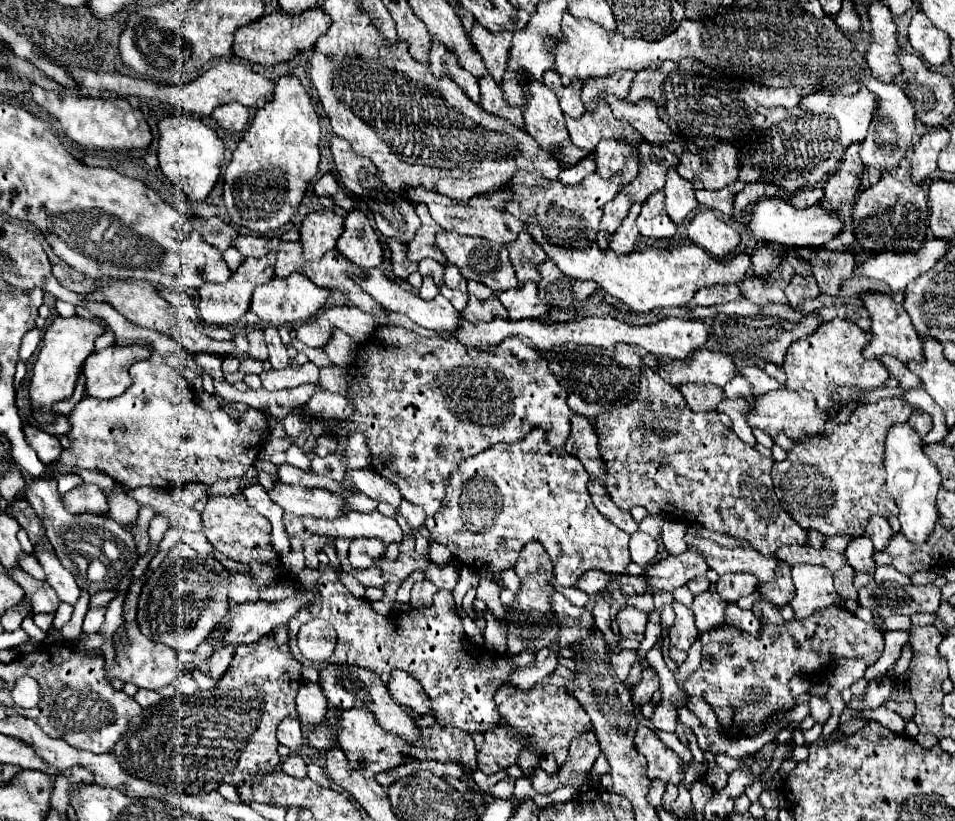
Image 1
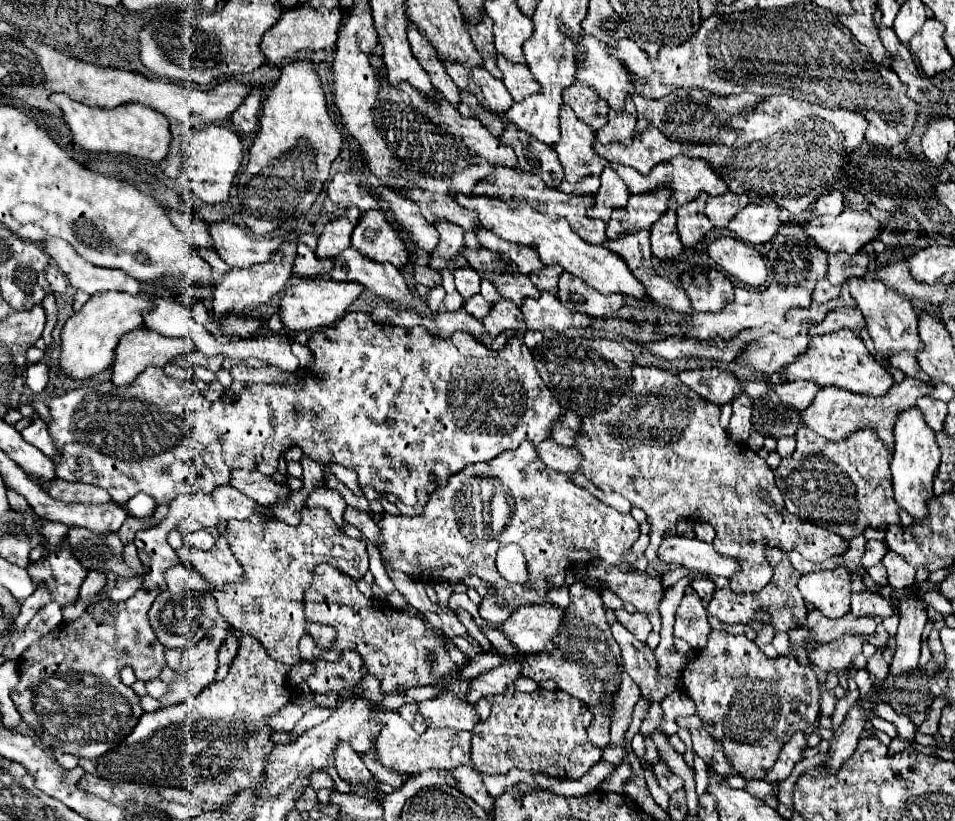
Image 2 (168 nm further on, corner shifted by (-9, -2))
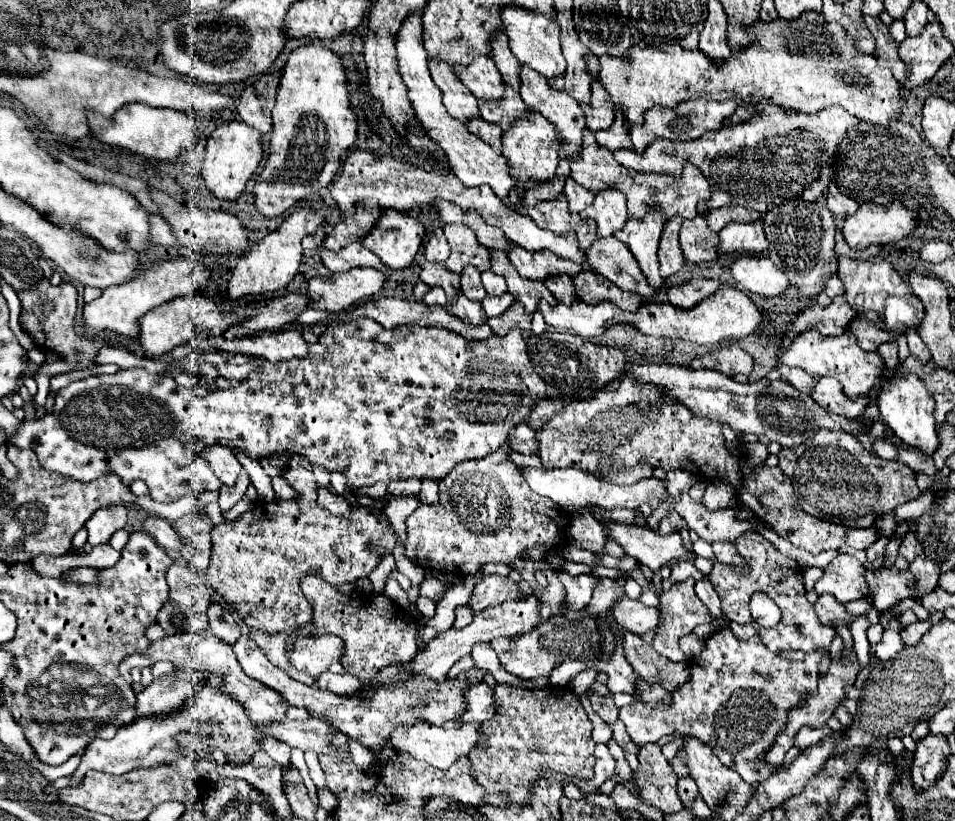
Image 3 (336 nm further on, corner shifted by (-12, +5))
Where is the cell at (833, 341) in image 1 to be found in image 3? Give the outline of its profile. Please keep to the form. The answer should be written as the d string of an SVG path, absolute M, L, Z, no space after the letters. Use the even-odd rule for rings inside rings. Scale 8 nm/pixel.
M817 331L799 333L797 337L791 339L787 349L779 351L779 363L791 365L791 367L801 367L805 373L809 373L813 377L835 377L841 383L843 393L849 399L857 399L861 395L871 393L875 383L879 381L881 367L883 367L881 355L877 351L873 351L873 353L863 351L851 331L847 331L839 337L823 337Z

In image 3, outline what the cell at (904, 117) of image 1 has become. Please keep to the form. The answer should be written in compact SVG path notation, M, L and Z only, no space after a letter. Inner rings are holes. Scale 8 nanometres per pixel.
M805 13L805 15L801 15L801 17L795 19L795 21L785 21L785 19L779 19L777 23L763 23L763 21L759 21L757 25L749 27L747 31L749 31L749 33L755 33L755 35L757 35L757 41L755 41L751 47L747 47L745 51L733 53L733 55L731 55L725 63L721 63L721 65L713 65L699 49L681 49L677 43L659 43L659 45L655 45L655 43L637 43L637 45L633 45L633 47L629 49L627 57L603 55L603 57L599 59L599 61L601 61L599 81L601 81L603 87L609 91L611 99L615 101L615 105L623 105L623 109L627 111L627 119L629 119L631 125L643 125L645 113L647 113L649 109L653 109L655 105L673 109L673 107L677 107L679 103L689 101L689 99L713 99L713 101L727 101L727 99L733 99L733 101L739 103L739 105L755 103L755 101L761 101L761 99L771 99L771 101L777 103L777 105L783 105L783 107L787 105L789 109L797 109L797 111L805 111L805 113L817 113L817 111L821 111L821 109L825 109L825 107L841 105L845 111L849 111L849 113L855 115L857 119L867 121L867 123L875 123L875 125L885 125L885 127L889 125L889 119L897 117L899 111L905 107L905 99L901 97L901 83L899 83L897 79L893 79L891 71L889 71L889 69L879 69L879 65L877 65L877 61L875 61L873 55L861 55L861 53L853 47L853 41L845 35L845 29L841 29L839 23L827 23L821 13L815 13L815 15L813 15L813 13Z

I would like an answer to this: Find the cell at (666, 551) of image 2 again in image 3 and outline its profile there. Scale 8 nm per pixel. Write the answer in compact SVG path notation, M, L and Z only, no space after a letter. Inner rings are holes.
M609 523L609 531L627 555L647 565L653 573L657 573L665 563L687 559L689 555L679 533L663 537L647 527L627 527L619 523Z

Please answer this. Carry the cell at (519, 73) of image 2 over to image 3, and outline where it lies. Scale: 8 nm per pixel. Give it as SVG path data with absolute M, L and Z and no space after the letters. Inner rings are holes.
M523 65L521 69L521 97L527 103L529 109L541 113L543 117L547 117L555 127L557 127L557 135L561 141L561 149L559 149L559 157L561 159L573 159L577 157L577 153L581 151L581 141L583 141L583 129L585 129L585 113L581 109L581 105L577 101L573 101L573 97L569 97L563 91L555 91L547 85L547 79L541 77L537 71L529 69L527 65Z

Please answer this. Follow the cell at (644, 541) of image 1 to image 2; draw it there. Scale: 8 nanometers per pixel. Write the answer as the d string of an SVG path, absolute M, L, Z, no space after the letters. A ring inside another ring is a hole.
M632 366L630 372L632 382L618 404L604 412L582 418L582 426L576 436L576 442L580 444L576 448L582 454L580 468L596 488L602 492L618 492L628 498L632 506L638 506L646 512L652 526L650 544L644 552L648 562L658 560L658 544L662 534L666 530L674 532L680 518L698 518L710 522L716 530L716 550L722 554L732 554L740 560L740 572L730 578L730 588L738 594L758 592L770 582L772 568L766 564L766 548L776 546L780 550L796 550L812 562L824 562L848 548L848 542L838 534L800 520L786 510L772 468L748 444L738 444L728 436L728 432L718 422L720 408L716 404L710 404L696 392L690 392L690 388L686 388L686 384L682 384L680 378L668 370Z

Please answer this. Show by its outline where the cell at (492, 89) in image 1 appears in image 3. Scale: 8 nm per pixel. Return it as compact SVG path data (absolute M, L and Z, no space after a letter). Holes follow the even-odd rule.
M559 161L559 167L557 167L557 173L555 173L553 181L537 185L535 189L531 189L527 193L527 197L523 199L523 205L531 207L537 201L551 201L553 197L557 197L559 193L563 193L563 185L565 185L567 175L569 175L569 163L567 161Z

